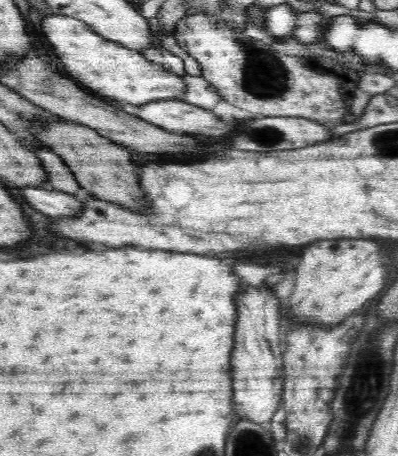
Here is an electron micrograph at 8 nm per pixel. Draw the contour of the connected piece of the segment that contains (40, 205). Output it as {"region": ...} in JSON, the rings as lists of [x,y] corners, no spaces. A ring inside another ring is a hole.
{"region":[[[23,186],[23,190],[19,192],[23,194],[25,202],[35,208],[37,212],[43,212],[47,216],[53,218],[73,218],[77,214],[81,214],[83,204],[81,200],[65,194],[65,192],[49,192],[42,187]]]}

